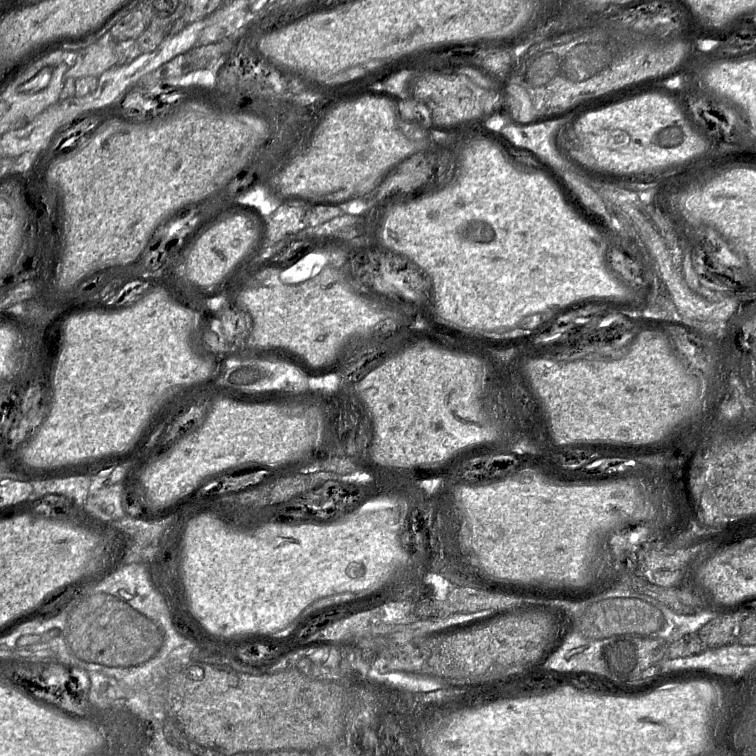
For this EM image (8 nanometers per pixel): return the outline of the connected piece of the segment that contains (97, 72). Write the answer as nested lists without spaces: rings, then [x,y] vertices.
[[[109,30],[97,41],[78,51],[75,64],[65,73],[65,80],[84,76],[99,77],[116,65],[115,40]]]

